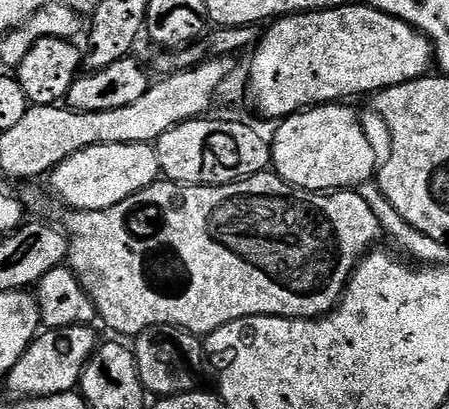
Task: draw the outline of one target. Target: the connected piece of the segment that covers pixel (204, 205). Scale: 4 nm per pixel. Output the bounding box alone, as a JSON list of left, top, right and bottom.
[62,171,382,339]

